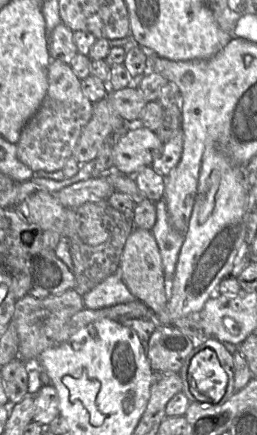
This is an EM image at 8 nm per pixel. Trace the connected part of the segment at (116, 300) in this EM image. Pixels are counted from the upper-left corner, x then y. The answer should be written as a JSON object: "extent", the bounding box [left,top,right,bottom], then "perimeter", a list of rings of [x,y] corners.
{"extent":[82,271,136,309],"perimeter":[[[119,271],[107,277],[92,290],[82,296],[85,308],[100,309],[136,300],[129,291]]]}

